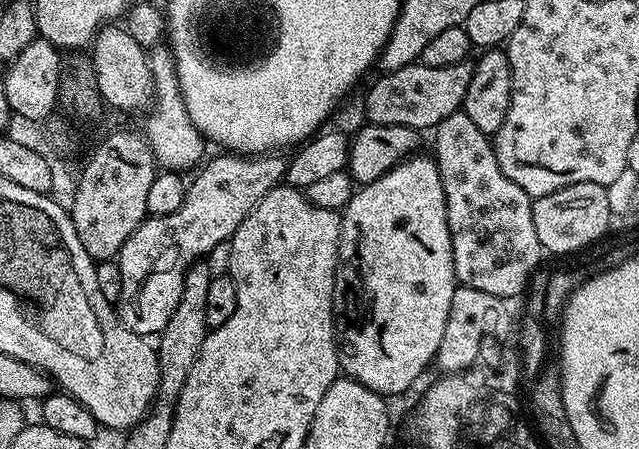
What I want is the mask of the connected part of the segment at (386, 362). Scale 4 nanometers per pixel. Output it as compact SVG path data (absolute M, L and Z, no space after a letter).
M420 154L401 159L378 181L353 190L351 201L340 215L340 258L336 298L332 300L340 369L347 378L385 397L410 390L416 378L433 366L458 286L442 177L435 158Z

